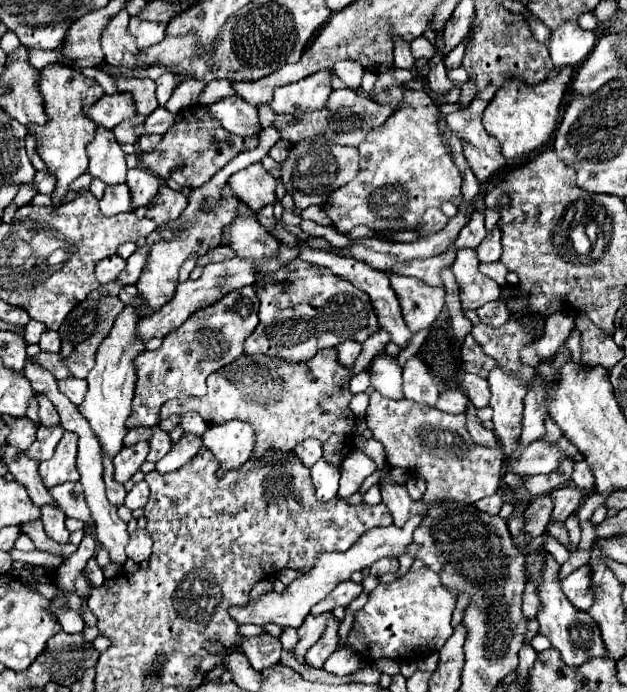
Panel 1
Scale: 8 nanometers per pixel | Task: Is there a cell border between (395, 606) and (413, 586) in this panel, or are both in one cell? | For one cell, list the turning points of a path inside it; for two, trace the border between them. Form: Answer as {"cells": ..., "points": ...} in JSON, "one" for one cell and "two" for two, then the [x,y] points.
{"cells":"one","points":[[407,598]]}

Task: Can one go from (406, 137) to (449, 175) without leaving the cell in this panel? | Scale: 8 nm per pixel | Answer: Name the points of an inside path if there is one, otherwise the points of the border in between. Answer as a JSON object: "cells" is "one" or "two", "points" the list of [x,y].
{"cells":"one","points":[[418,159]]}

